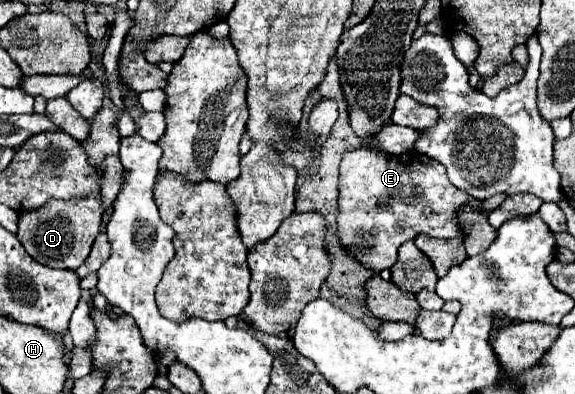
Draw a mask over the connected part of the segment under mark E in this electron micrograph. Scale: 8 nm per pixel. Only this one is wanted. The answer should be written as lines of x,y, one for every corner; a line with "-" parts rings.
368,147
346,151
340,163
338,183
338,239
348,255
356,257
372,271
390,269
396,263
398,247
420,233
440,239
462,237
456,221
456,205
470,203
484,207
488,213
504,201
504,195
494,195
484,203
470,197
466,191
456,189
446,169
418,151
404,153
402,157
388,157
370,151

